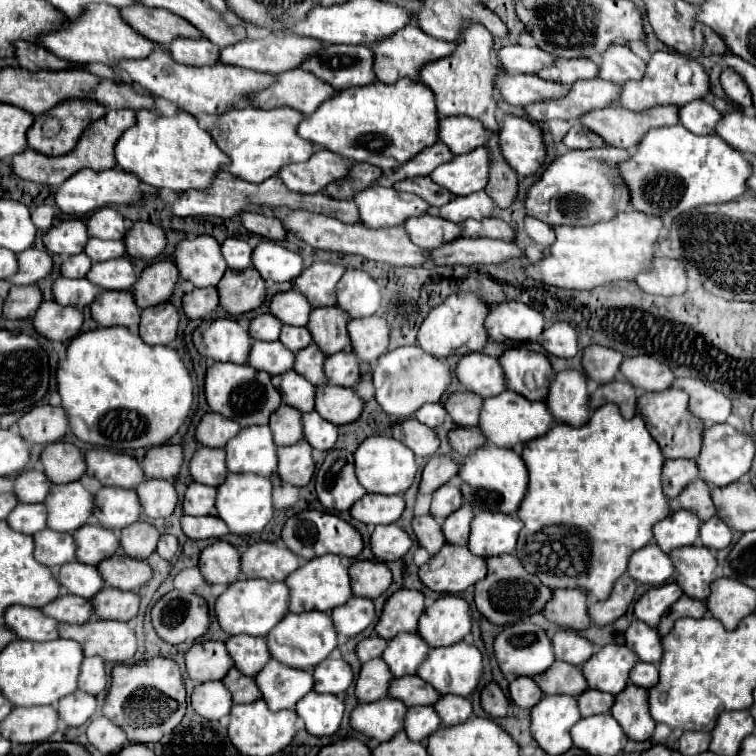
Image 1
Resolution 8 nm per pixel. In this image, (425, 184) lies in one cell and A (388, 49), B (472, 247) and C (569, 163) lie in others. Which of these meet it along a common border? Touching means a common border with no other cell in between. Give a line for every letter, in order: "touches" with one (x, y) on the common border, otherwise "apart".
A: apart
B: apart
C: apart

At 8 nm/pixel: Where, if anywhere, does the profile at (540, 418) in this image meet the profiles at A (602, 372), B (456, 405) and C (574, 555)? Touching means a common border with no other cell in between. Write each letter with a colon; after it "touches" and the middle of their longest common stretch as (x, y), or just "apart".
A: apart
B: touches (479, 411)
C: touches (543, 434)

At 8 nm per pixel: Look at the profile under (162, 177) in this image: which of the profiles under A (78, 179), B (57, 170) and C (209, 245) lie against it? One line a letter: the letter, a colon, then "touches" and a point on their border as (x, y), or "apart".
A: touches (129, 172)
B: touches (120, 136)
C: apart

